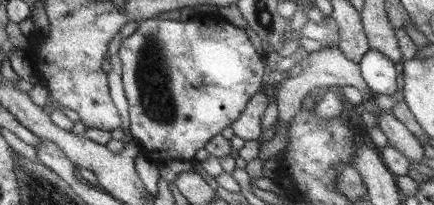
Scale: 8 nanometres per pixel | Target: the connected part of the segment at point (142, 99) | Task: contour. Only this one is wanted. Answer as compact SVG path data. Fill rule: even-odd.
M158 17L151 19L143 19L138 22L137 29L132 35L122 40L121 46L118 49L118 56L122 61L122 82L126 98L129 104L130 131L132 137L141 143L143 150L141 151L152 162L159 164L164 160L188 162L194 160L196 150L200 150L206 142L210 142L210 138L214 138L216 134L220 134L220 130L224 130L226 126L234 124L235 120L240 118L246 108L248 100L262 91L262 78L264 78L264 62L262 56L258 54L258 50L252 46L248 31L240 28L234 28L234 25L226 24L226 34L214 34L210 32L210 28L204 22L176 22L176 20L158 20Z

